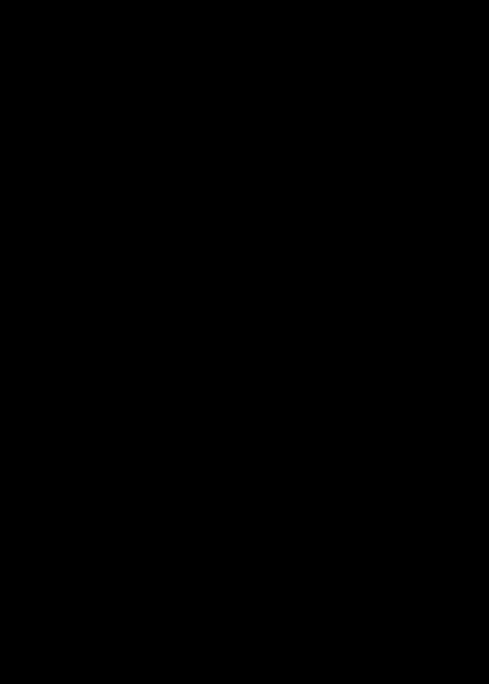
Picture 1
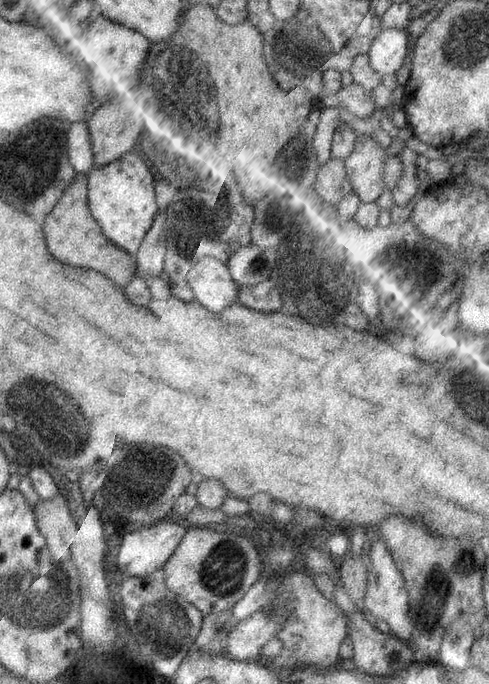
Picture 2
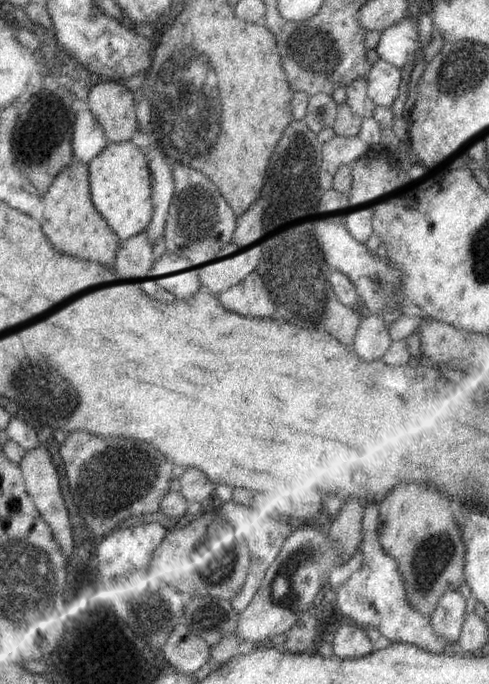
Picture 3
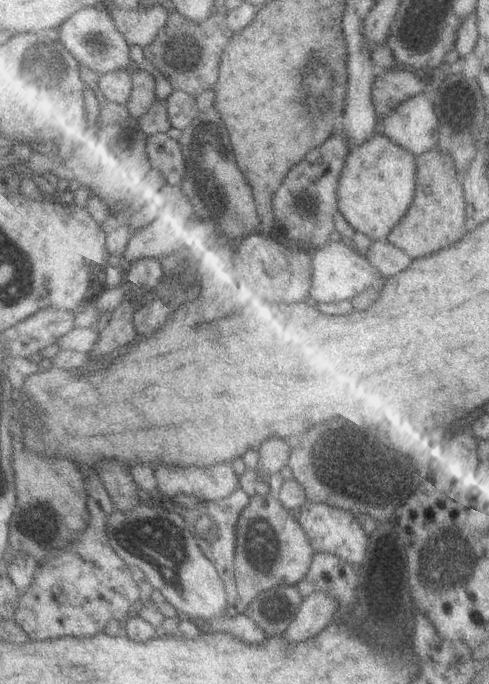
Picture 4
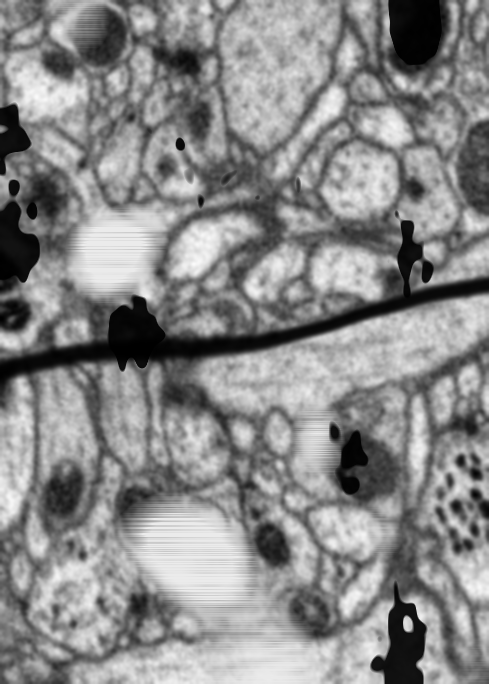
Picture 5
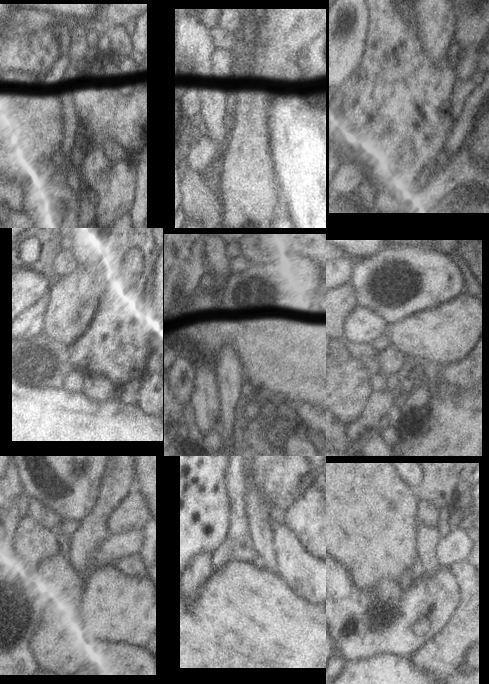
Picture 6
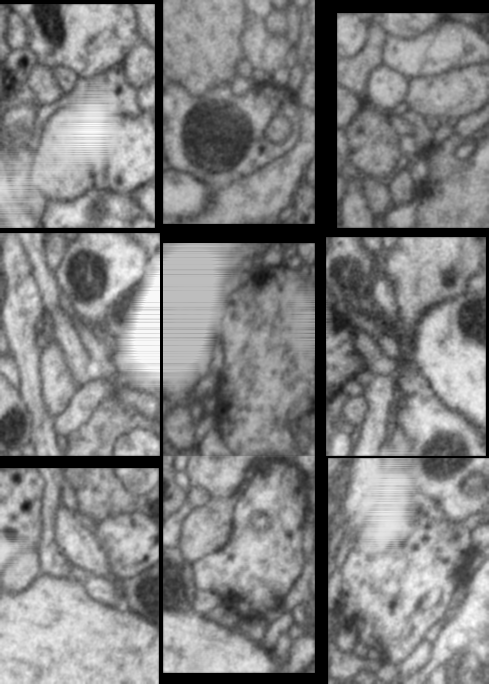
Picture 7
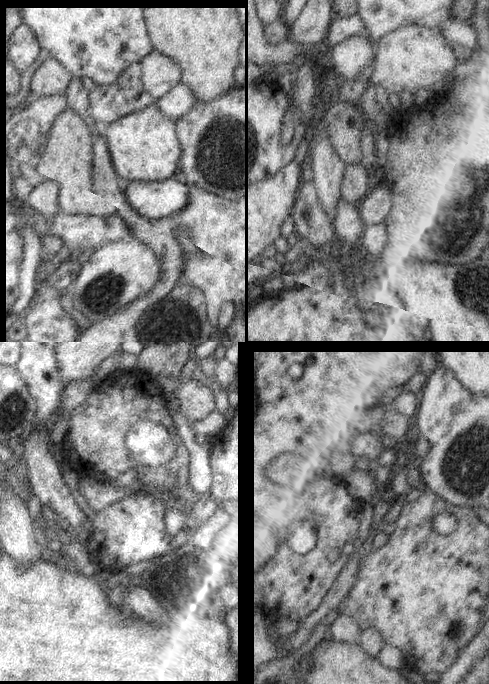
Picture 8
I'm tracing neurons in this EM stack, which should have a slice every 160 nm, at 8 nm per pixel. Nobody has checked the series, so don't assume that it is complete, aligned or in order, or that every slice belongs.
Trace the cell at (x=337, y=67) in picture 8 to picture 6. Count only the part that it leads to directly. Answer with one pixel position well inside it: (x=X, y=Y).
(x=363, y=325)

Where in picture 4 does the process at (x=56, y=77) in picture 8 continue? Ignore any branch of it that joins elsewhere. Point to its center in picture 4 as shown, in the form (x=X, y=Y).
(x=461, y=112)

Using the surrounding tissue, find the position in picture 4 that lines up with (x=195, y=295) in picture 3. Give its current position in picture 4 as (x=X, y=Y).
(x=299, y=309)

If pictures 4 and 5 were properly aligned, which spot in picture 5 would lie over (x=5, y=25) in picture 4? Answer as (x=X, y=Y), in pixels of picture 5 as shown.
(x=13, y=27)

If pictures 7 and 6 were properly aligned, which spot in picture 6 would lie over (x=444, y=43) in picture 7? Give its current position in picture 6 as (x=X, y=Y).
(x=429, y=280)

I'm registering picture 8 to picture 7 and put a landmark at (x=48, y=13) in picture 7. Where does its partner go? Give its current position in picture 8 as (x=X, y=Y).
(x=49, y=22)

